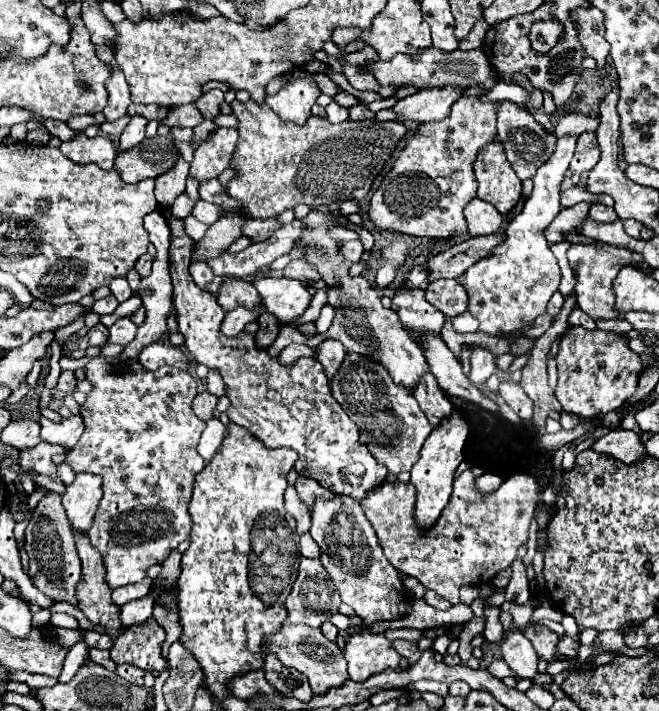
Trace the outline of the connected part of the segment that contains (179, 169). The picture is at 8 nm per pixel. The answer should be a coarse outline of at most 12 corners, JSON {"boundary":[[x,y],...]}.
{"boundary":[[182,158],[156,178],[154,194],[170,208],[184,192],[188,162]]}

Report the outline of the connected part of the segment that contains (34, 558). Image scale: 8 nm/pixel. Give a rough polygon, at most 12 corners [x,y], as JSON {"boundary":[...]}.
{"boundary":[[60,494],[32,510],[32,582],[76,606],[82,564]]}

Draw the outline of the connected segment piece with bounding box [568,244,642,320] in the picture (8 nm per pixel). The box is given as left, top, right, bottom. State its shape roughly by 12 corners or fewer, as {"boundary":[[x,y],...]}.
{"boundary":[[616,246],[568,250],[578,306],[616,318],[612,280],[642,256]]}

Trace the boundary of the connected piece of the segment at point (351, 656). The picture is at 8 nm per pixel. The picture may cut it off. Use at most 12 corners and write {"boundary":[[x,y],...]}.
{"boundary":[[384,634],[348,638],[350,680],[364,682],[398,668],[400,654]]}

